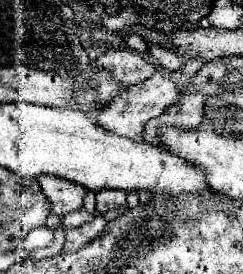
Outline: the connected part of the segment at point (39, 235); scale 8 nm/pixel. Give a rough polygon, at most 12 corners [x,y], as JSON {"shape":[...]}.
{"shape":[[46,228],[32,230],[19,247],[32,249],[53,244],[53,232]]}

